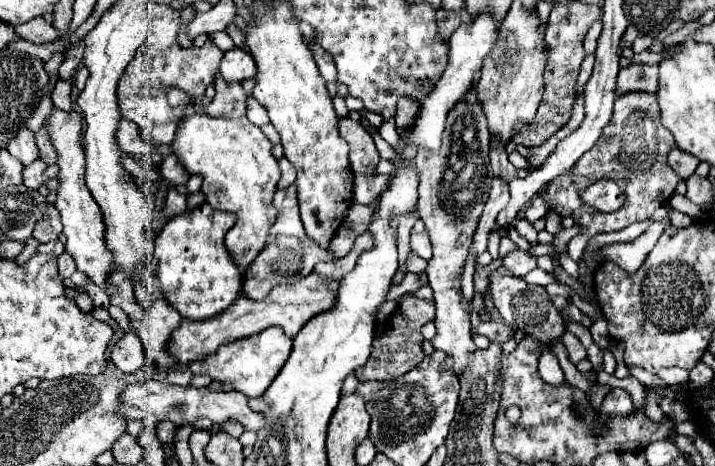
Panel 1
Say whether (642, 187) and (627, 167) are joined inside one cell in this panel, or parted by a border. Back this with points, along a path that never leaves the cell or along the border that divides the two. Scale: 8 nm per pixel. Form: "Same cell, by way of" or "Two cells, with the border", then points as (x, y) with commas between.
Same cell, by way of (639, 175)

